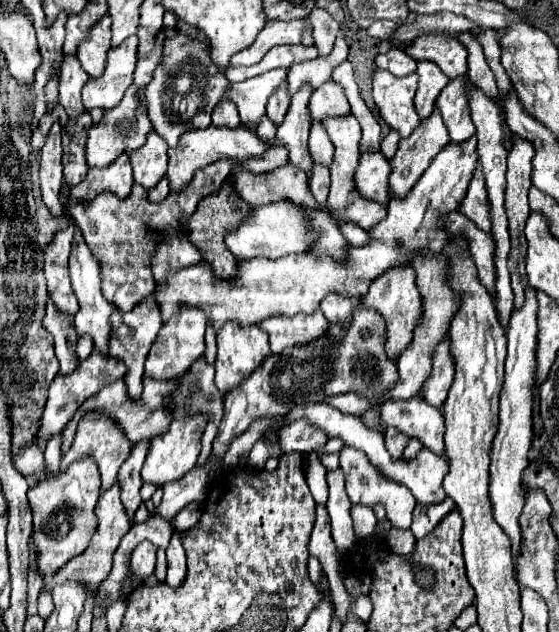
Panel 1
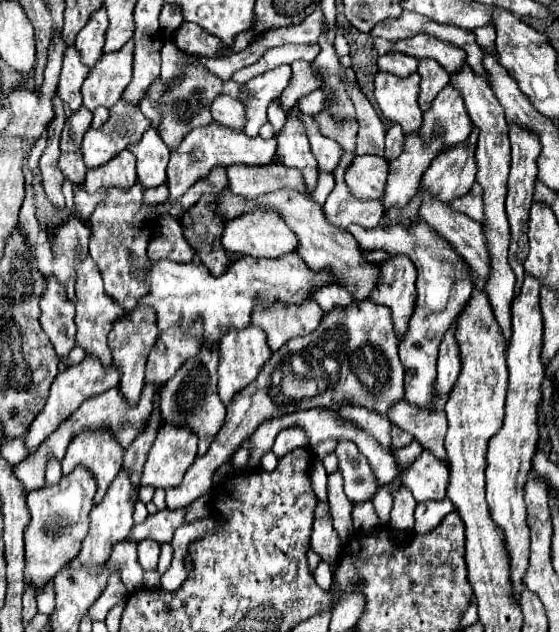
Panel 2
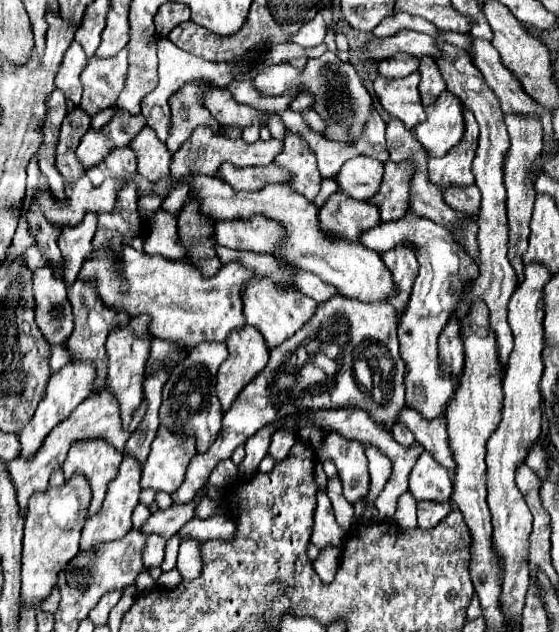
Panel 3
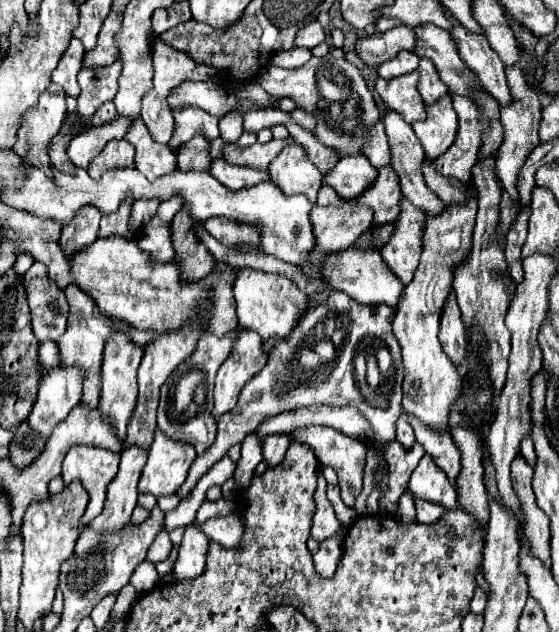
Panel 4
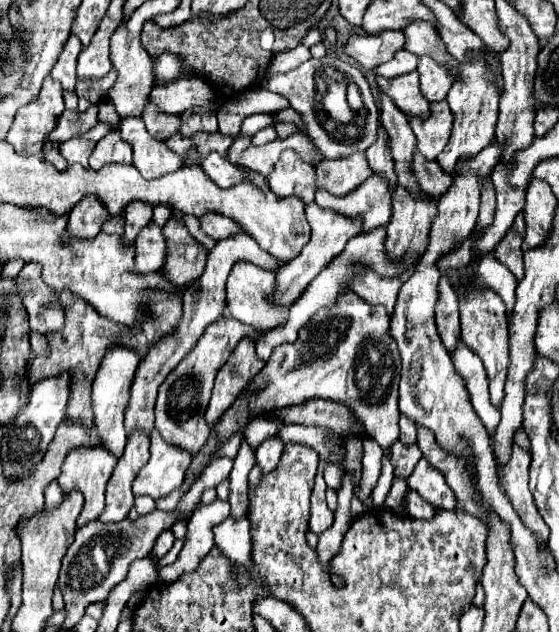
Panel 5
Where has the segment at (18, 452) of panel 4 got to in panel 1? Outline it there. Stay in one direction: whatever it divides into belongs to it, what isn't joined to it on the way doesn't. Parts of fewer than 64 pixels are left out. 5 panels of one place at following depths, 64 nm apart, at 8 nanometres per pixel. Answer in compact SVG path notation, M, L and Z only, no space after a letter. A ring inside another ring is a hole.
M94 350L84 362L80 362L78 370L74 370L74 374L58 374L50 386L50 396L48 396L44 414L40 418L36 444L48 442L54 434L58 434L66 426L66 422L74 416L74 410L78 410L86 398L90 398L92 394L98 394L98 390L102 390L104 386L122 378L124 374L126 374L126 366L122 366L122 362L116 362L116 358L110 358L110 356L102 358L102 354L98 350Z

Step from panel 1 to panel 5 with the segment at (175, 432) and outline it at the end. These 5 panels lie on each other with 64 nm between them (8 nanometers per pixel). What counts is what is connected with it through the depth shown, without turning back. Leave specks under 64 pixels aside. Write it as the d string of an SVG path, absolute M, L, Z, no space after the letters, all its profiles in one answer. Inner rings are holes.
M152 430L150 460L134 480L134 496L152 496L156 500L170 494L182 484L190 460L192 456L188 452L166 444L158 430Z

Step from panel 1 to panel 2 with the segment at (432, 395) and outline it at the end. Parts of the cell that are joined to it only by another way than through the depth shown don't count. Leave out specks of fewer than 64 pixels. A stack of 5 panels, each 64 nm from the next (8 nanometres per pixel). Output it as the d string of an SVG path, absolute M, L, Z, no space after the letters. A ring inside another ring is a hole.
M454 328L446 330L442 342L440 342L440 354L438 354L438 378L436 378L436 392L438 396L446 396L458 374L460 374L460 354L458 354L458 342L454 338Z

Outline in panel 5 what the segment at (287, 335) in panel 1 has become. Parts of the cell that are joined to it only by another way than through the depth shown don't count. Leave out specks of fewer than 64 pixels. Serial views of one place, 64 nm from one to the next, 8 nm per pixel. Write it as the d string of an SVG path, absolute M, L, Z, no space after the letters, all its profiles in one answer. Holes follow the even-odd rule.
M236 262L230 270L228 282L226 282L226 312L238 318L240 322L252 326L258 332L268 332L272 328L256 328L254 316L274 316L274 328L282 326L286 322L288 310L286 308L272 308L270 294L274 290L274 272L262 270L260 266L254 266L250 262Z

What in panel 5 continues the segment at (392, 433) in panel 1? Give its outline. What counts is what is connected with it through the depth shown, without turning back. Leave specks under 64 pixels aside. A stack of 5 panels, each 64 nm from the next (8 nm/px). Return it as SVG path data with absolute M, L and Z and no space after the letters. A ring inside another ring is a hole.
M400 416L400 442L402 444L414 444L416 442L416 430L418 426L414 426L414 422L410 422L410 418Z

